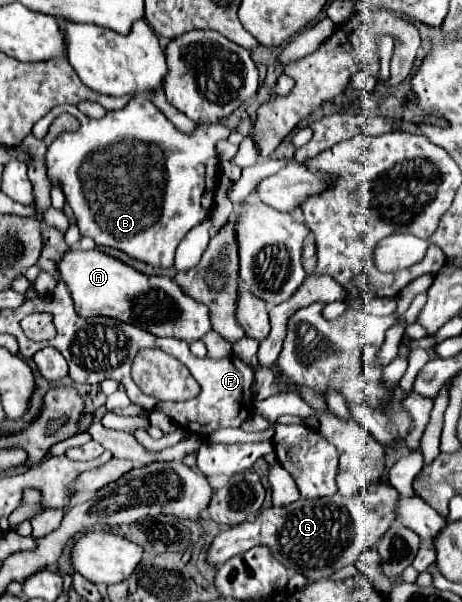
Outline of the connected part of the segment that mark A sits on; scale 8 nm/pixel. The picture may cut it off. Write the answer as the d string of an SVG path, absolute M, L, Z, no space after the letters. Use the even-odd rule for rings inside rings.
M70 248L56 260L56 268L60 280L72 292L78 316L116 318L120 322L148 330L154 336L172 336L186 342L200 340L210 330L208 308L204 304L188 300L172 278L144 276L98 250L84 252Z

